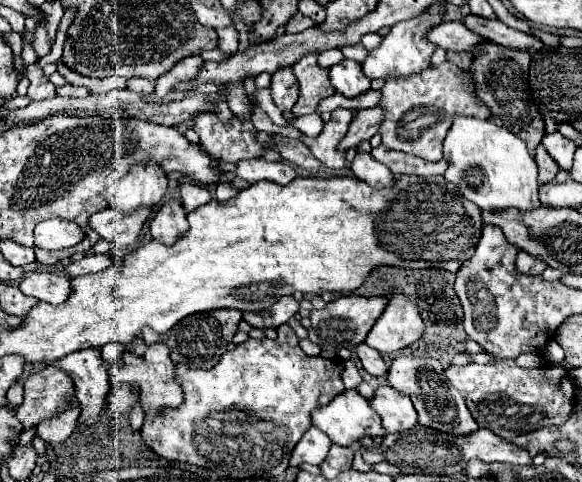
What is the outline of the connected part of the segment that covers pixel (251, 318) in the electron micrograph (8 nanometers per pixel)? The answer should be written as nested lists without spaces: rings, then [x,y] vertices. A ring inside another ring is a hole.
[[[282,297],[272,309],[268,309],[266,313],[244,313],[244,321],[248,321],[252,327],[258,329],[276,329],[278,325],[286,323],[290,317],[294,317],[298,313],[300,305],[294,297]]]

